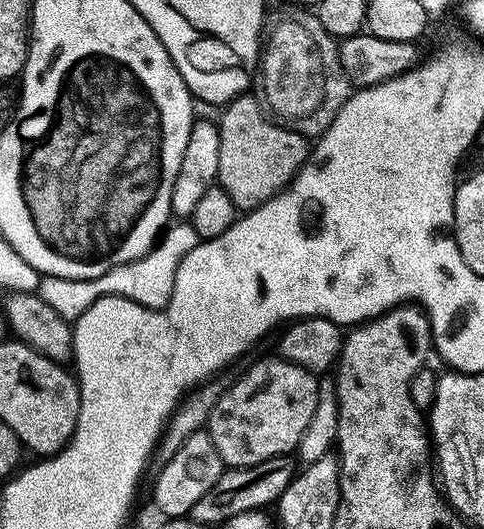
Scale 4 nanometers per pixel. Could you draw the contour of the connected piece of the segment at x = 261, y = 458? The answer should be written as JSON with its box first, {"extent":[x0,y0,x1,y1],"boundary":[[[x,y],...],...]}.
{"extent":[208,359,320,469],"boundary":[[[281,359],[258,361],[234,386],[227,388],[210,416],[208,432],[216,451],[220,451],[223,466],[231,469],[256,467],[268,459],[293,454],[304,439],[312,417],[316,413],[320,381],[315,374],[304,371]]]}

